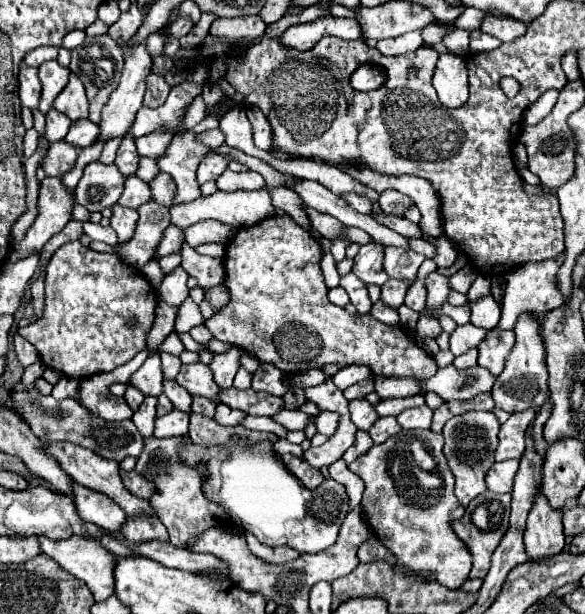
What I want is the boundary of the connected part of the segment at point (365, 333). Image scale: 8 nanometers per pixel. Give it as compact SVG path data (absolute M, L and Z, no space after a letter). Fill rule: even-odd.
M272 217L272 219L264 219L262 223L256 223L254 227L246 227L242 231L236 233L236 237L232 239L232 245L226 247L226 257L224 257L224 269L226 269L226 287L230 289L230 303L218 313L218 315L212 315L208 321L206 321L206 327L210 329L210 333L224 341L224 343L230 343L230 345L236 345L240 347L242 351L250 353L250 355L256 355L256 359L260 363L270 363L274 365L276 369L280 369L282 373L302 373L302 371L308 371L308 369L324 369L326 365L336 365L338 369L344 369L344 367L350 367L350 365L368 365L372 367L372 371L378 371L380 375L410 375L410 377L416 377L416 379L430 379L432 375L436 375L438 367L436 367L436 361L432 355L428 355L424 349L420 349L416 345L416 341L408 335L408 331L404 331L400 325L384 325L382 321L378 319L370 319L370 315L350 315L346 309L342 307L336 307L328 301L326 297L326 283L324 283L324 277L322 277L322 269L320 269L320 259L322 259L322 247L320 243L306 231L302 229L292 217Z

